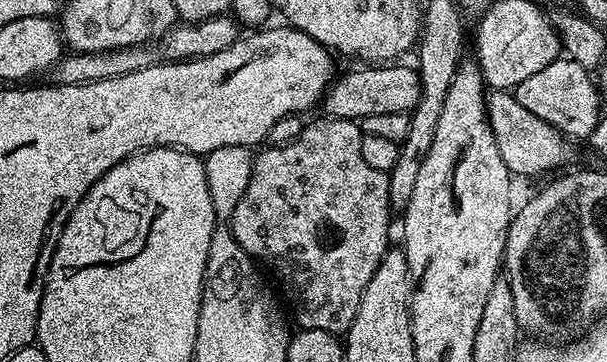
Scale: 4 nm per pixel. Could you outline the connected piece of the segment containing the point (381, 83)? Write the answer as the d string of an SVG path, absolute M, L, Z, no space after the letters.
M368 64L364 70L352 70L329 85L323 99L323 113L329 118L359 120L385 112L408 114L420 99L420 76L415 69L400 64Z

